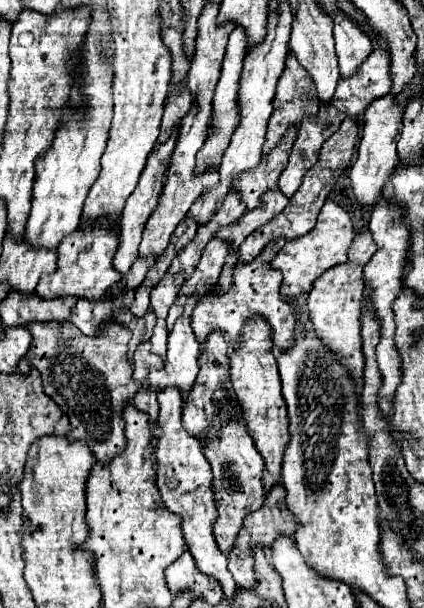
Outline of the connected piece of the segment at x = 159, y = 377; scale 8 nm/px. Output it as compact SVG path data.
M189 298L183 314L179 316L179 320L173 326L173 332L169 334L167 364L161 370L151 370L149 374L149 382L155 390L173 386L185 398L193 388L195 376L199 372L199 356L201 356L199 344L191 330L191 312L195 306L197 306L197 298Z

